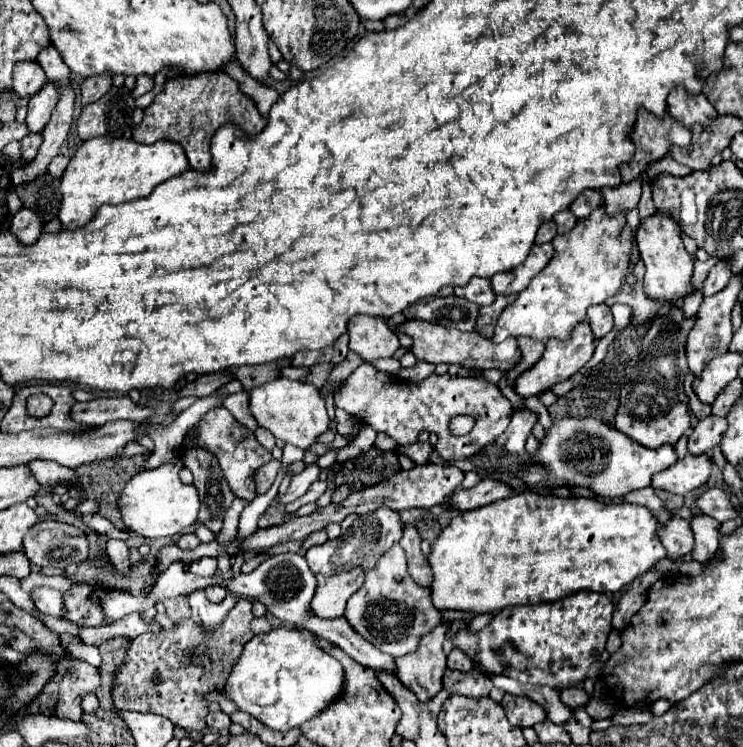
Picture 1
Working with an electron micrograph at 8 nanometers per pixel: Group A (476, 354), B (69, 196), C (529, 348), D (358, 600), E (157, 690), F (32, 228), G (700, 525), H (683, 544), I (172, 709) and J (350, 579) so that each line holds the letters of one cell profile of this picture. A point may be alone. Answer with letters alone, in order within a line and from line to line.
A
B
C
D
E I
F
G
H
J

